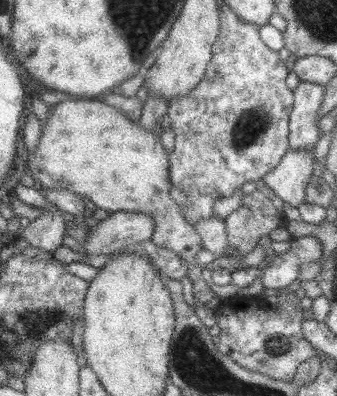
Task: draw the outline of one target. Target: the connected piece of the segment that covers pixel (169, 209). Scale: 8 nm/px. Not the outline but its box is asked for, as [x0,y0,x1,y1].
[27,97,215,309]

